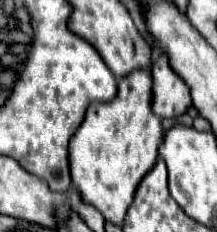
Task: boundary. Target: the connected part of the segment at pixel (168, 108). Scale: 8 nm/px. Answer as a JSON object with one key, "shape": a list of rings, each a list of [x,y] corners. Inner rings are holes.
{"shape":[[[160,54],[152,66],[152,112],[160,118],[180,118],[190,104],[190,88]]]}

